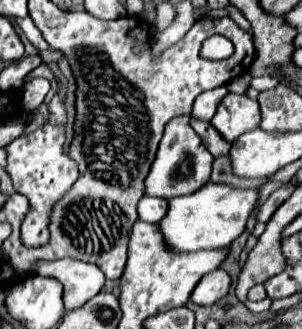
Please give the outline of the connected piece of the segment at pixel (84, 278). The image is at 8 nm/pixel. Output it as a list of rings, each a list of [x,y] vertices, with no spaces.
[[[79,259],[41,261],[37,265],[37,273],[43,277],[57,279],[63,285],[65,311],[83,307],[91,297],[101,291],[105,283],[105,275],[97,265]]]

